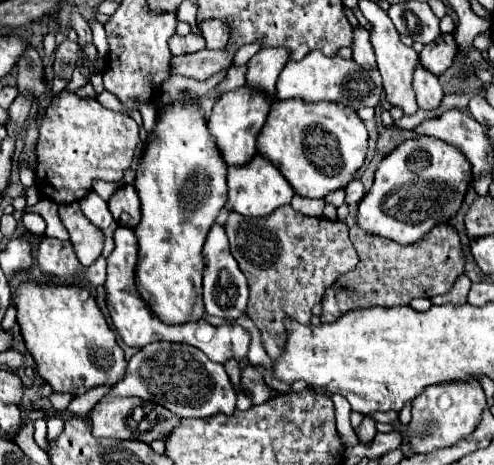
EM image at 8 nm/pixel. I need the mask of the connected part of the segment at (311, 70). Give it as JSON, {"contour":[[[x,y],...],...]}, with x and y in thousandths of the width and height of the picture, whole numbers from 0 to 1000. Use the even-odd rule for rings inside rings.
{"contour":[[[646,108],[626,112],[605,133],[585,129],[561,172],[561,215],[585,215],[585,211],[609,211],[621,219],[658,215],[706,228],[715,237],[727,237],[731,228],[763,228],[771,198],[775,185],[767,155],[735,155],[735,146],[719,138],[719,129],[694,129],[690,120],[662,125]]]}

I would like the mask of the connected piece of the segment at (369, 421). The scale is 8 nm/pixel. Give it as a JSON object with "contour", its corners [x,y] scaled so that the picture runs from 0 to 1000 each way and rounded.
{"contour":[[[739,895],[735,908],[731,908],[731,916],[727,916],[719,929],[723,929],[723,938],[727,938],[731,951],[755,946],[759,933],[763,933],[763,925],[759,925],[759,903],[755,903],[751,895]]]}

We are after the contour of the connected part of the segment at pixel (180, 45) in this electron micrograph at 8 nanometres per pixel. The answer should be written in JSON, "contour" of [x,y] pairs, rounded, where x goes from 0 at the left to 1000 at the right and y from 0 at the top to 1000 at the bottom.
{"contour":[[[379,73],[379,77],[350,77],[342,108],[350,120],[366,120],[366,116],[387,116],[387,112],[403,112],[415,103],[415,86],[407,77],[395,73]]]}

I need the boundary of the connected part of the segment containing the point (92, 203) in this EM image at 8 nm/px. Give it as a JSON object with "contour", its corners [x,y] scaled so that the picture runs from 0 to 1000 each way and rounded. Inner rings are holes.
{"contour":[[[184,413],[184,417],[176,417],[172,426],[164,426],[160,439],[164,439],[168,460],[172,460],[196,490],[213,495],[213,490],[229,477],[229,465],[225,465],[225,456],[221,456],[217,434],[213,434],[196,413]]]}

